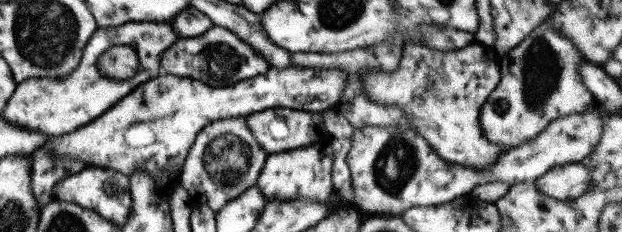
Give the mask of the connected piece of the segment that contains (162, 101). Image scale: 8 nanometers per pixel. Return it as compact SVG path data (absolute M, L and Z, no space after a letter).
M271 68L267 74L239 81L229 88L211 88L200 80L165 73L143 82L117 104L113 104L107 112L103 112L99 118L93 119L84 127L79 127L66 135L53 135L41 147L49 149L49 155L53 153L59 159L65 156L73 157L83 161L86 166L113 169L127 176L133 171L149 171L151 175L157 175L161 169L177 167L182 170L183 161L193 146L194 139L209 123L225 117L245 117L254 112L277 107L313 112L327 111L338 103L339 96L347 88L349 75L333 68Z

